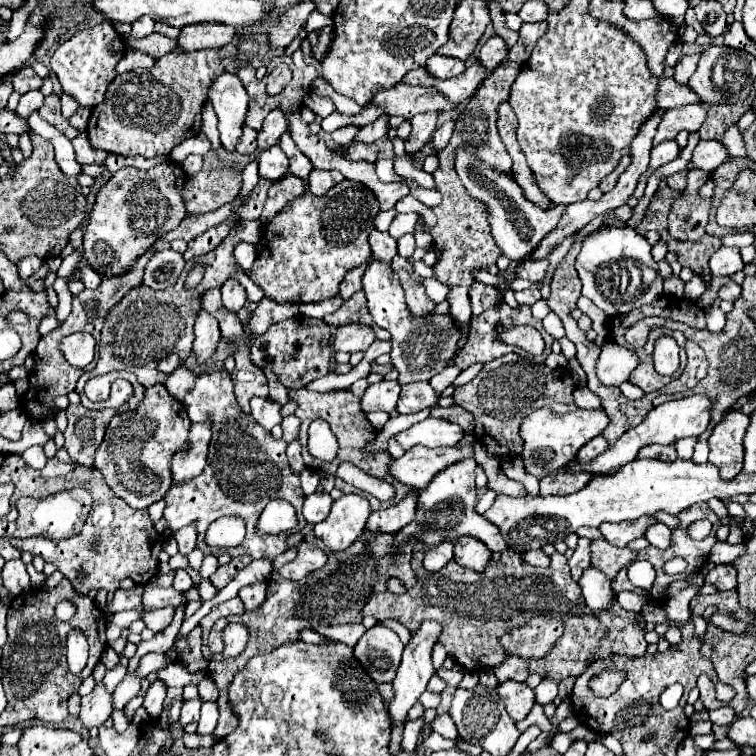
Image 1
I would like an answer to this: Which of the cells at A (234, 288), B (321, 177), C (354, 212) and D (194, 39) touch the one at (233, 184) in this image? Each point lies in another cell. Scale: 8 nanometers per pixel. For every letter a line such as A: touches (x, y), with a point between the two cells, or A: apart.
A: apart
B: apart
C: apart
D: apart

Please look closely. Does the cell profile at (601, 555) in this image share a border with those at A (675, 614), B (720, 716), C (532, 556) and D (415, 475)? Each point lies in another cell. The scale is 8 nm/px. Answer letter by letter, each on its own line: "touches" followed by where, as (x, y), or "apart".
A: apart
B: apart
C: apart
D: apart

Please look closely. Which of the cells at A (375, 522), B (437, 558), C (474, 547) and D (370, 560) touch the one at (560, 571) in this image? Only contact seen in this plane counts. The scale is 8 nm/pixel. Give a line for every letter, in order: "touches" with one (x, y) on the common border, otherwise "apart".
A: apart
B: touches (436, 568)
C: touches (470, 568)
D: touches (412, 568)

